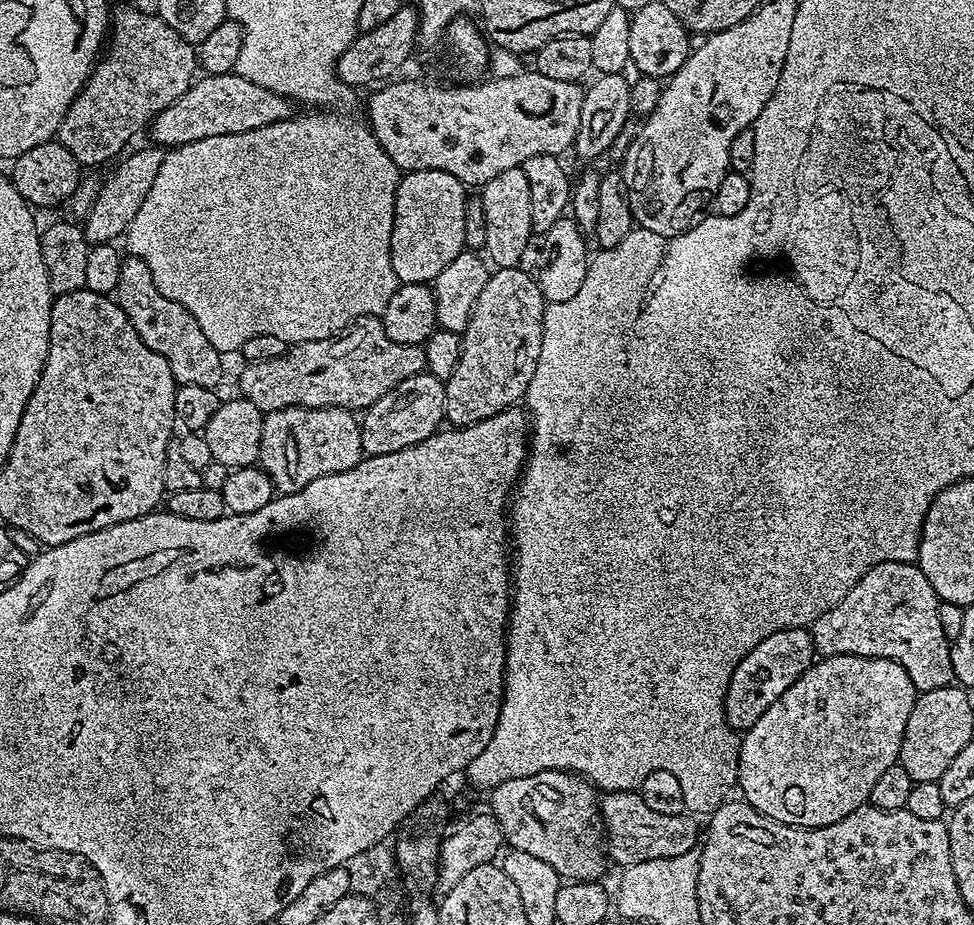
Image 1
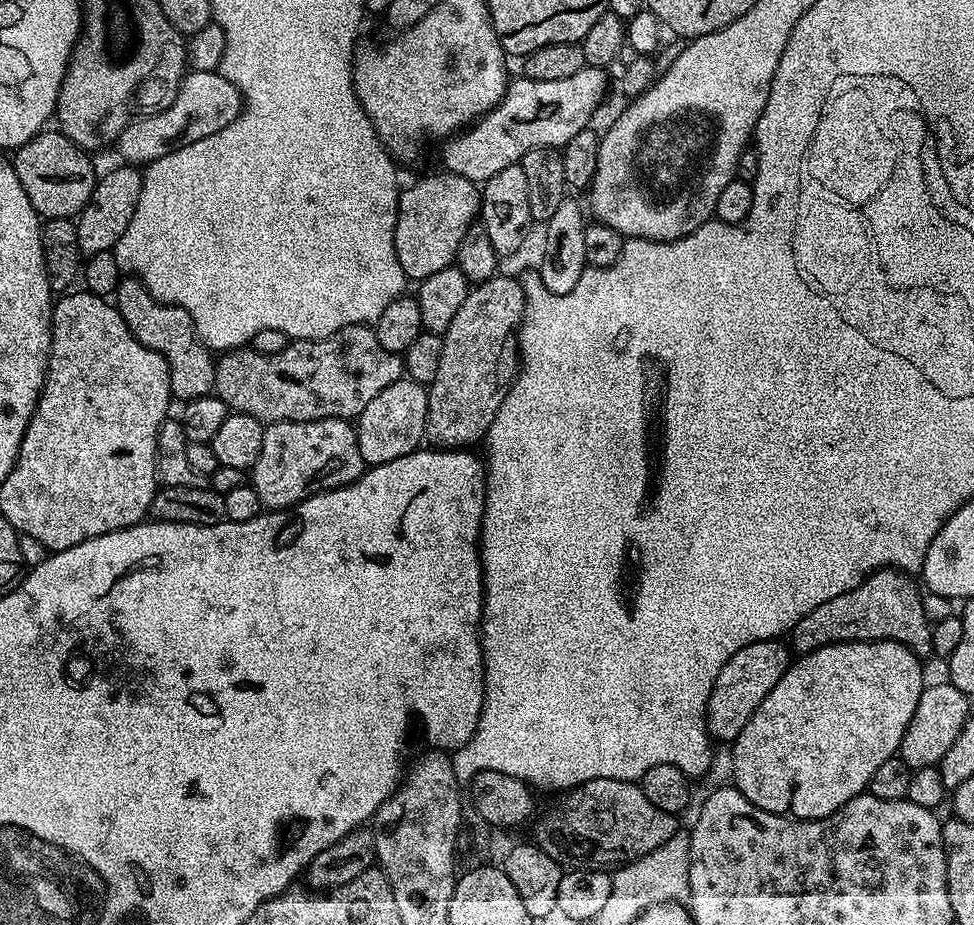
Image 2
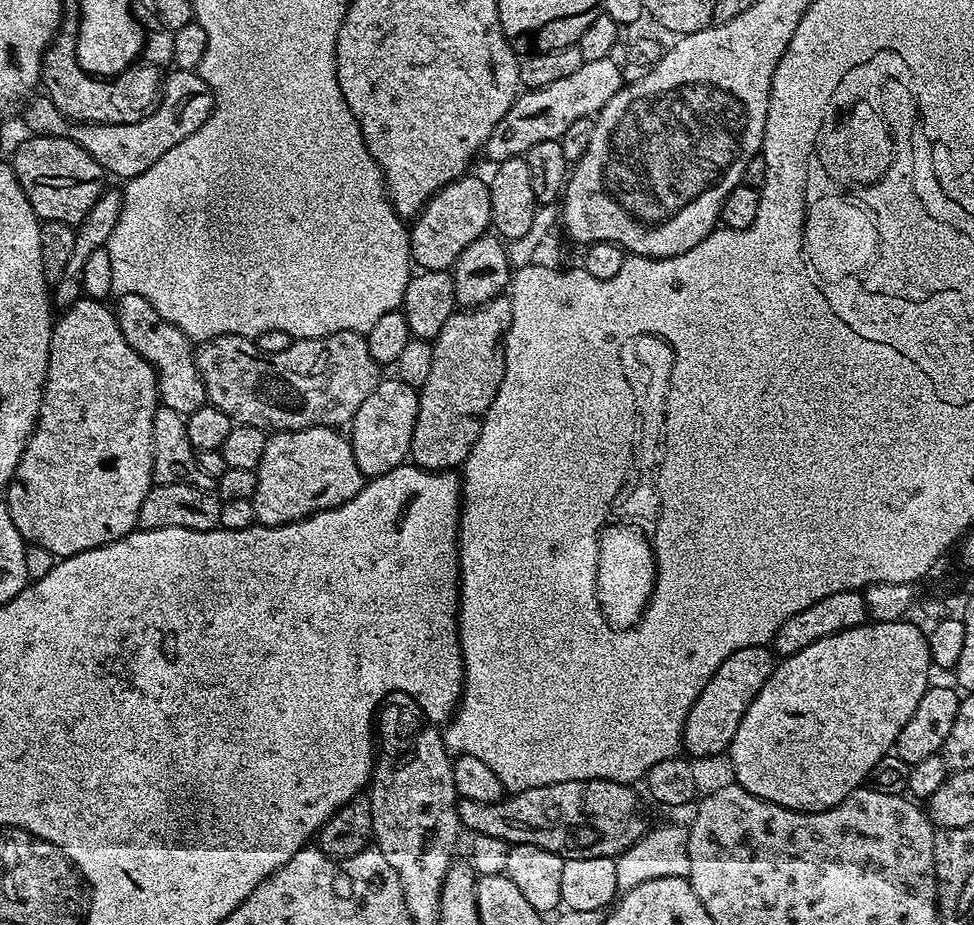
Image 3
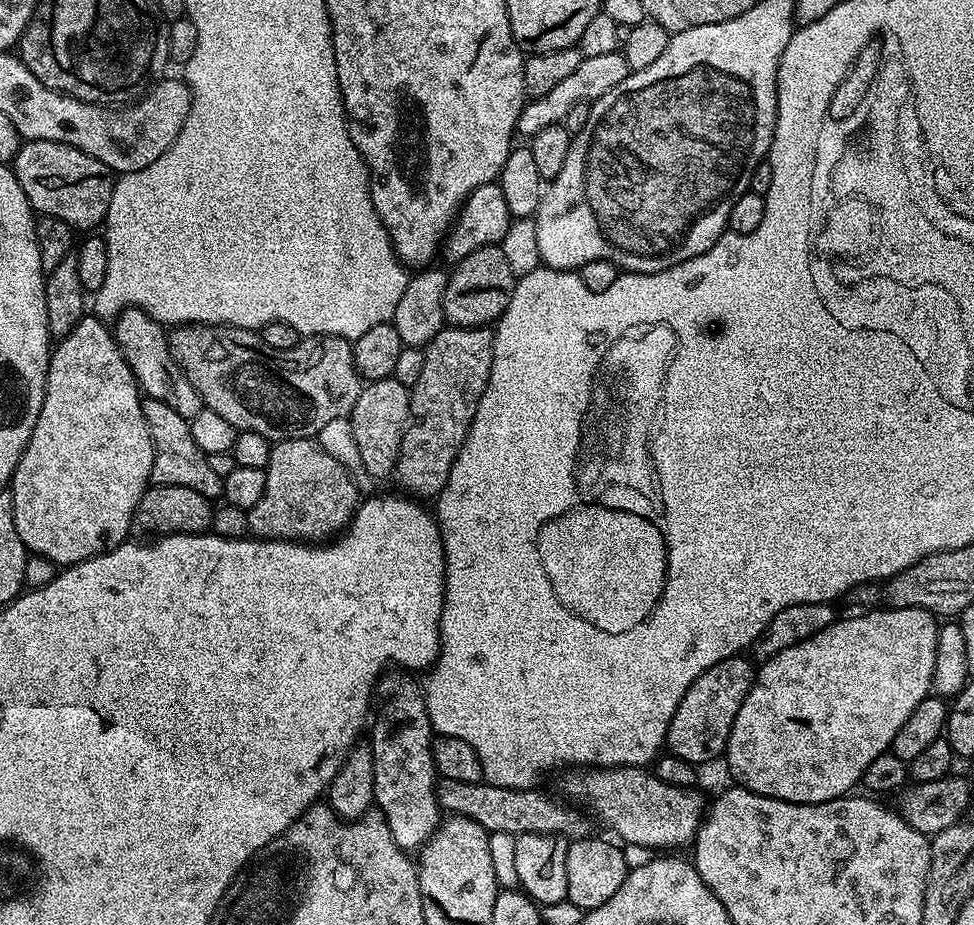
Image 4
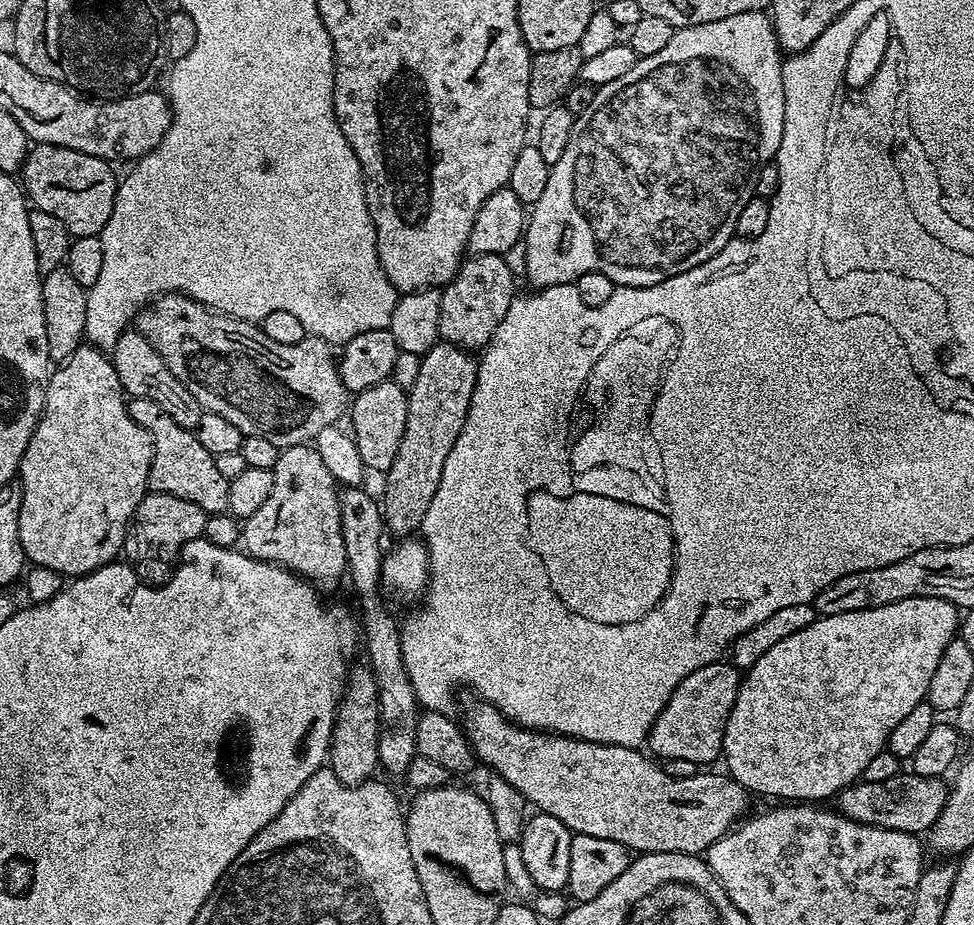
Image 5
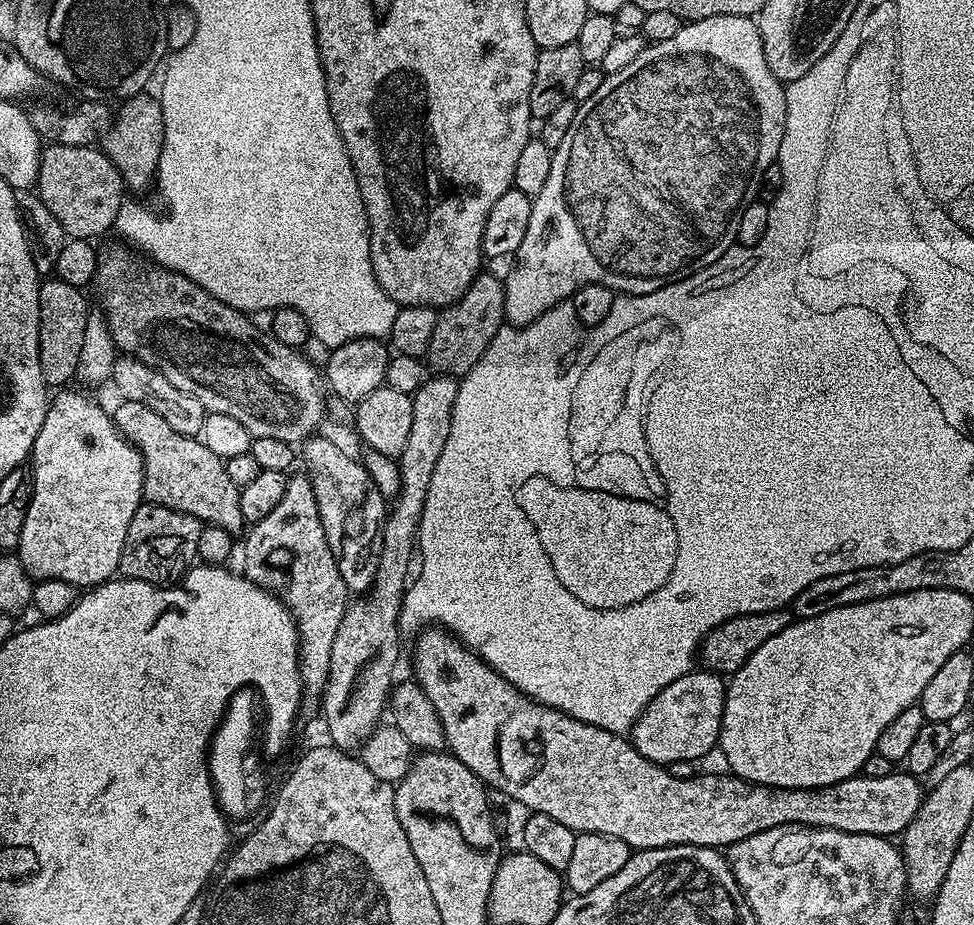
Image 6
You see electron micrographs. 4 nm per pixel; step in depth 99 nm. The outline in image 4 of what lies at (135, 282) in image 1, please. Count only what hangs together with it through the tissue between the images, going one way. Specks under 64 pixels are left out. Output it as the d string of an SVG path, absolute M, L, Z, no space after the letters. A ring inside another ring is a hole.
M127 308L114 321L114 335L118 350L122 358L126 358L141 393L147 399L166 402L166 406L178 410L182 418L192 420L194 414L198 414L202 401L198 390L194 390L194 386L188 381L168 348L168 332L165 325L150 318L150 314L146 314L141 308Z

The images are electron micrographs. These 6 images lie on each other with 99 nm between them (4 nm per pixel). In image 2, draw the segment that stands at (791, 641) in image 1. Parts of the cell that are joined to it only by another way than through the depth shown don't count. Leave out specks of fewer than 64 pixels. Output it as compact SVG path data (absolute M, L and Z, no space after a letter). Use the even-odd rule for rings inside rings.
M779 639L759 640L738 650L738 654L734 654L734 658L730 658L730 662L726 662L726 666L722 666L722 670L714 682L714 690L708 699L706 713L708 734L713 741L731 742L735 740L736 735L742 730L742 726L746 726L746 722L750 722L754 710L758 710L762 698L766 698L766 694L770 694L770 690L774 690L774 686L778 686L778 678L782 678L782 674L790 663L789 649L785 645L784 649L780 643Z

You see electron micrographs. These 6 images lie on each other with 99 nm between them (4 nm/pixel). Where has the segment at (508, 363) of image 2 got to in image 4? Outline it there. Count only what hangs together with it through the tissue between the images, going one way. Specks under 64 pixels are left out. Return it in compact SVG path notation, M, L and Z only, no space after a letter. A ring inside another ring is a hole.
M446 326L424 348L426 363L418 382L410 390L412 414L394 473L394 480L404 487L401 489L407 495L436 498L446 486L490 378L490 362L494 358L492 333L493 329L488 326Z

